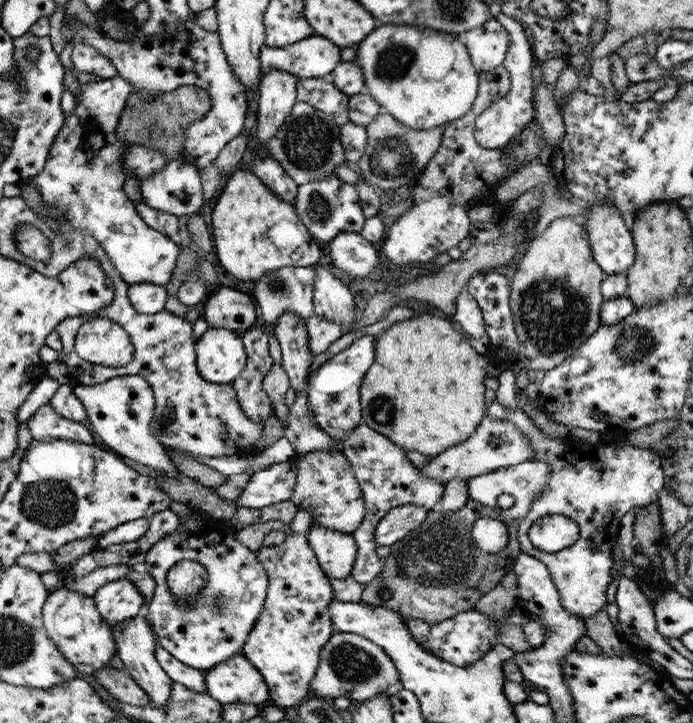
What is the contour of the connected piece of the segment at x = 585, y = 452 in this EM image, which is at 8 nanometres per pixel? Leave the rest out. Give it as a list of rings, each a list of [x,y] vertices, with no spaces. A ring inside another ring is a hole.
[[[494,400],[487,407],[486,414],[500,420],[511,420],[525,434],[531,442],[531,447],[535,452],[534,461],[544,461],[549,469],[547,476],[547,488],[545,488],[538,499],[532,503],[531,511],[519,520],[517,536],[521,549],[524,553],[541,560],[550,571],[553,583],[556,585],[560,595],[561,605],[577,618],[590,618],[601,612],[607,606],[606,590],[611,582],[613,571],[613,548],[618,543],[618,532],[620,530],[620,520],[626,512],[633,508],[645,507],[657,502],[661,490],[665,488],[665,472],[663,470],[662,458],[656,453],[652,453],[650,448],[638,448],[637,446],[617,446],[608,444],[606,441],[595,444],[580,441],[576,437],[569,435],[567,438],[550,438],[540,430],[530,419],[523,409],[509,410],[504,408],[499,400]],[[548,515],[562,515],[571,518],[578,524],[580,536],[578,540],[568,548],[549,554],[538,550],[529,539],[529,530],[534,521]]]

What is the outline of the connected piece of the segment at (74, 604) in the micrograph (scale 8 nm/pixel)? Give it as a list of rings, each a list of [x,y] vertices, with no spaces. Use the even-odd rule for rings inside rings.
[[[68,589],[55,590],[46,602],[43,619],[48,636],[57,644],[63,655],[77,668],[77,671],[92,675],[110,664],[110,659],[118,651],[114,633],[99,612],[93,597]]]

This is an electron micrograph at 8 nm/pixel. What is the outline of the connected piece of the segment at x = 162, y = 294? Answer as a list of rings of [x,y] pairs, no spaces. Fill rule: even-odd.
[[[135,283],[128,288],[131,305],[144,315],[163,311],[168,294],[164,286],[149,283]]]

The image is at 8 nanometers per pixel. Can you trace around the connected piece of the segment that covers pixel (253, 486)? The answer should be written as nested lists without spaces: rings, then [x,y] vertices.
[[[297,455],[290,456],[286,462],[276,463],[268,466],[264,470],[255,472],[250,481],[246,484],[244,490],[238,496],[235,504],[237,507],[246,507],[252,509],[262,509],[272,504],[291,500],[292,493],[296,484],[297,475]]]

